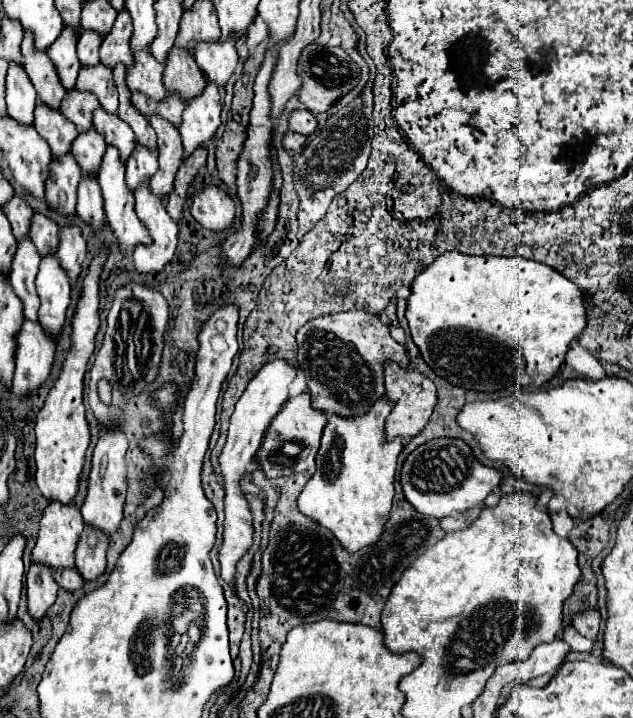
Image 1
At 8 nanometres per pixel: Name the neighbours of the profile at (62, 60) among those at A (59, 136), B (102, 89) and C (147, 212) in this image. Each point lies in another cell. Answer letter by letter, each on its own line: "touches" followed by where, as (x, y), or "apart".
A: apart
B: touches (77, 77)
C: apart

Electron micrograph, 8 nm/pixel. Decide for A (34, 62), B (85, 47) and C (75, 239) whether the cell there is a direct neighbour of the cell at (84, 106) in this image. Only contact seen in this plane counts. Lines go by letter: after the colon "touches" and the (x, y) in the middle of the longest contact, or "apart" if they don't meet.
A: touches (62, 100)
B: apart
C: apart

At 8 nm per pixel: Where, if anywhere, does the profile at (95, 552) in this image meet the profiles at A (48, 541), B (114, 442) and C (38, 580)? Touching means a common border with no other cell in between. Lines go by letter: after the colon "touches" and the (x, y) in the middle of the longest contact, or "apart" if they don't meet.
A: touches (76, 546)
B: touches (98, 529)
C: apart

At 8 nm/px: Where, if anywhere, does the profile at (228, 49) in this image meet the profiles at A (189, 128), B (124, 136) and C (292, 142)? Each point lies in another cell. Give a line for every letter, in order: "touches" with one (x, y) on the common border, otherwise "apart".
A: touches (216, 85)
B: apart
C: apart

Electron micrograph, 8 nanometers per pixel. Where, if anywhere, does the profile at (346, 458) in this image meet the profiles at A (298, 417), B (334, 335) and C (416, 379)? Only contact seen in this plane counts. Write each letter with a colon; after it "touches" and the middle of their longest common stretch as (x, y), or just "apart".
A: touches (320, 442)
B: touches (356, 416)
C: touches (385, 423)

